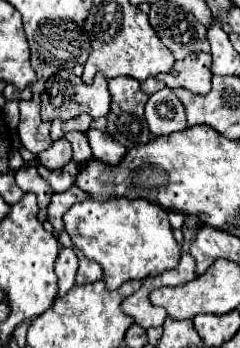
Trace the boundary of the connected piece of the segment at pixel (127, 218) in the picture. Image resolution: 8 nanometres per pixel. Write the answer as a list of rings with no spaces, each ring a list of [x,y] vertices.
[[[85,199],[81,203],[75,203],[67,211],[63,215],[63,221],[73,245],[83,251],[87,259],[97,261],[103,267],[103,281],[105,287],[111,291],[129,279],[159,275],[179,263],[181,247],[173,239],[167,211],[151,201]]]

